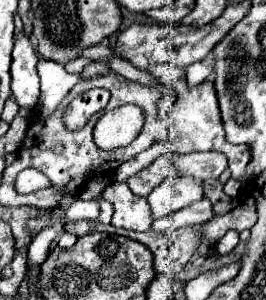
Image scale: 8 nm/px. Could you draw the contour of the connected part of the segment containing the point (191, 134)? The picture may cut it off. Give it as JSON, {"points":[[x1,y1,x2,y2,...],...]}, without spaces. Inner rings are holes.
{"points":[[172,65,148,67,146,73,150,73,158,83,172,87,176,91,176,95,178,95,178,101,170,109,170,117,172,117,174,129,176,129,176,139,168,139,164,143,156,143,152,149,146,149,140,155,136,155,134,159,126,161,122,167,116,169,114,179,116,181,126,181,130,173,136,173,136,171,148,167,158,155,164,155,164,153,194,153,194,151,220,151,220,153,224,153,228,157,228,163,230,163,228,167,232,171,232,177,234,179,242,179,244,177,244,171,246,171,246,165,250,161,250,149,246,145,232,145,232,143,226,141,214,85,210,81,204,81,204,83,196,85,194,89,188,89,184,69,172,67]]}

